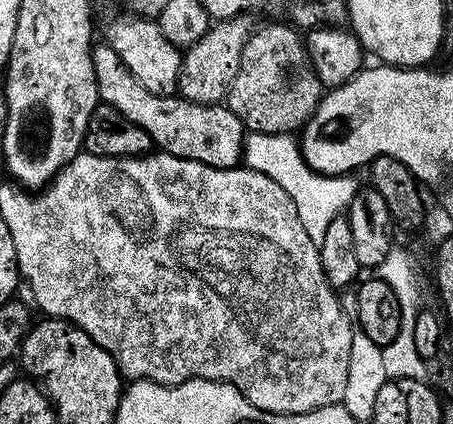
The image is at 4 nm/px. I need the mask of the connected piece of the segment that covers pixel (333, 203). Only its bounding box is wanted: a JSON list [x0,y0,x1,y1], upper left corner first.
[242,133,357,245]

